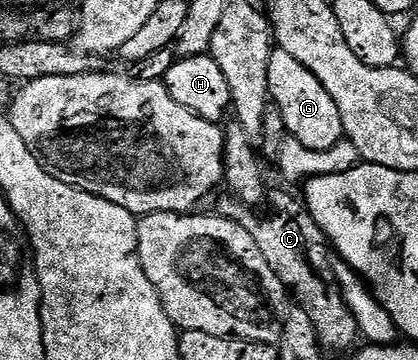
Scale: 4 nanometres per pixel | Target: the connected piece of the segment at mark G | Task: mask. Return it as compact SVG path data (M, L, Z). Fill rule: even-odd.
M280 49L274 50L270 57L270 68L267 69L269 78L269 93L272 102L281 110L281 119L290 136L307 145L307 149L326 151L335 144L342 142L345 130L339 109L319 81L319 77L291 57L291 53Z

